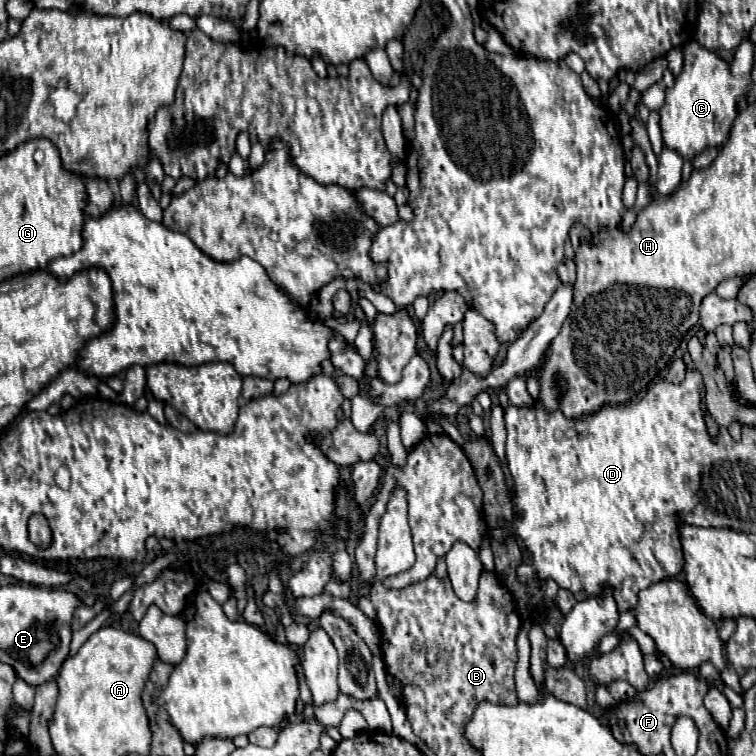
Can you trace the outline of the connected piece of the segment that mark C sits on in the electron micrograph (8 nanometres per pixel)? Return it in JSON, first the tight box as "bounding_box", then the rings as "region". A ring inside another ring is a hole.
{"bounding_box":[661,40,755,160],"region":[[[691,40],[683,46],[683,72],[677,76],[675,86],[667,90],[665,106],[661,114],[663,142],[667,148],[677,150],[685,160],[697,156],[709,146],[721,146],[729,138],[731,124],[737,116],[737,104],[745,102],[751,90],[751,70],[755,64],[755,44],[743,40],[733,58],[727,62],[717,52],[703,48],[699,42]],[[723,126],[723,138],[721,138]]]}

